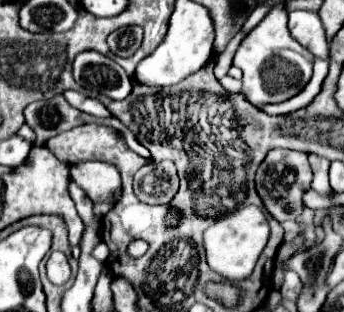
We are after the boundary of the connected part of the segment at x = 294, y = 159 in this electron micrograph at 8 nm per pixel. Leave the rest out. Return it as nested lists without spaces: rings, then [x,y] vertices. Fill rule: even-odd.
[[[272,149],[256,173],[256,189],[262,197],[268,213],[278,221],[294,221],[302,215],[304,201],[302,195],[310,189],[312,183],[312,167],[308,163],[308,155],[292,149]]]

